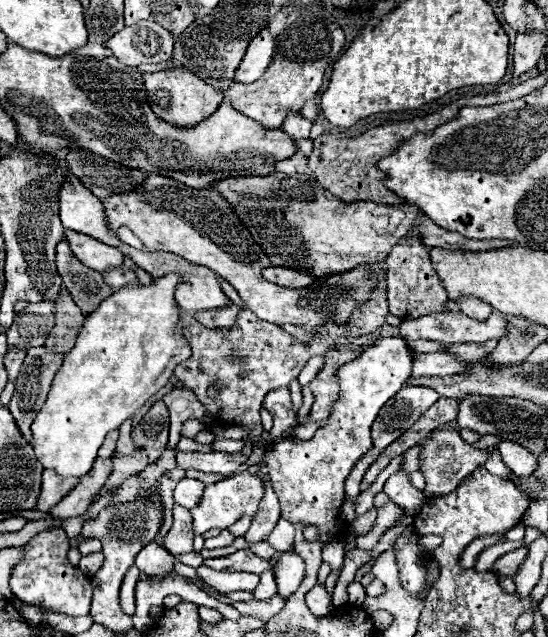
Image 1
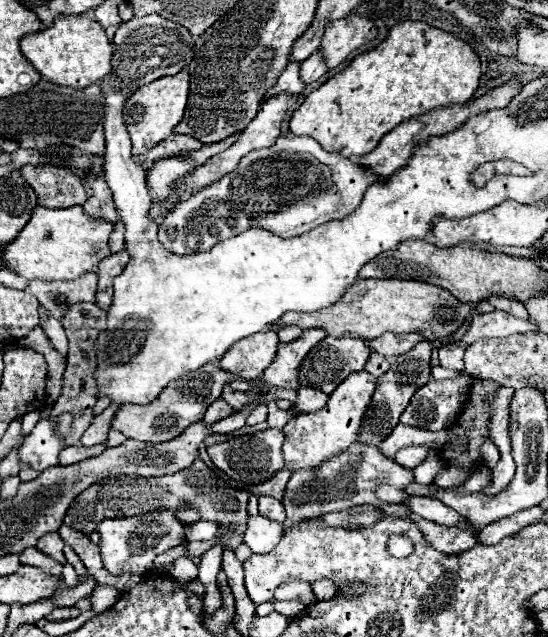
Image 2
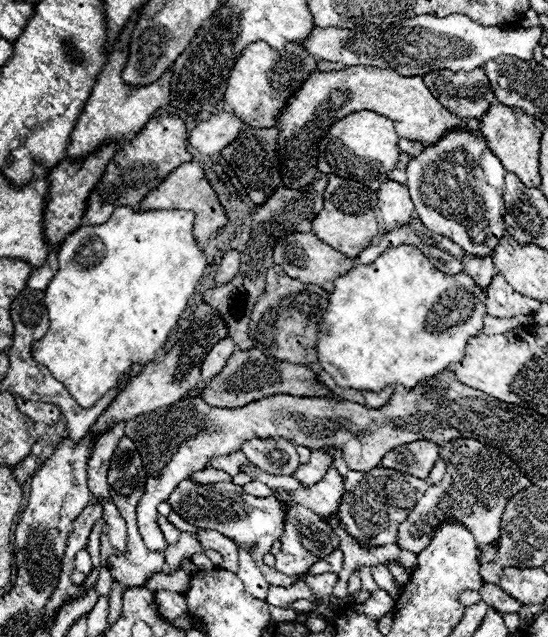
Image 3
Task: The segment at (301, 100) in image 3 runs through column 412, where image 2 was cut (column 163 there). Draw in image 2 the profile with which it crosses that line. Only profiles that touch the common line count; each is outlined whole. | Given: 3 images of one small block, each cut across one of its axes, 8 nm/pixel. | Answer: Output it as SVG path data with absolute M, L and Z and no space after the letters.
M182 70L174 76L164 76L146 86L140 86L128 98L128 102L124 102L124 124L130 132L134 154L146 154L150 148L166 140L172 134L172 128L182 122L188 100L188 84L190 84L190 76L186 70Z

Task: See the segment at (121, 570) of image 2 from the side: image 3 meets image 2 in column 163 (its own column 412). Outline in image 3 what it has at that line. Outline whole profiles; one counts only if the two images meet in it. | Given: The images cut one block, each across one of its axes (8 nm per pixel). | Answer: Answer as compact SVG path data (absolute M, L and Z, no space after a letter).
M458 438L454 442L446 442L444 446L440 446L440 458L446 460L446 476L442 478L438 488L426 490L426 494L418 500L406 522L398 526L396 544L402 550L400 562L410 572L416 568L416 554L420 554L430 544L434 530L444 520L460 522L472 532L476 544L492 544L494 540L498 540L500 518L506 502L518 490L530 486L530 480L506 454L478 440Z

